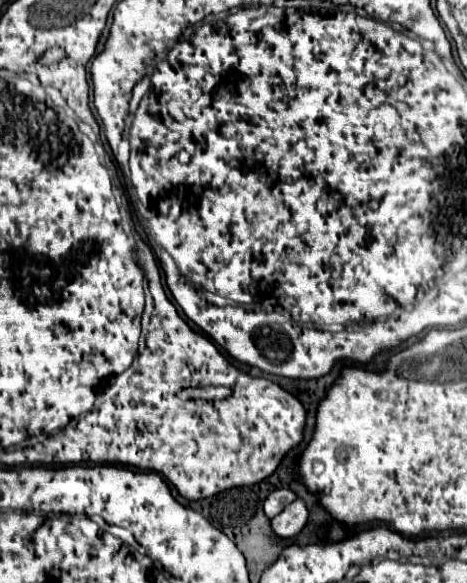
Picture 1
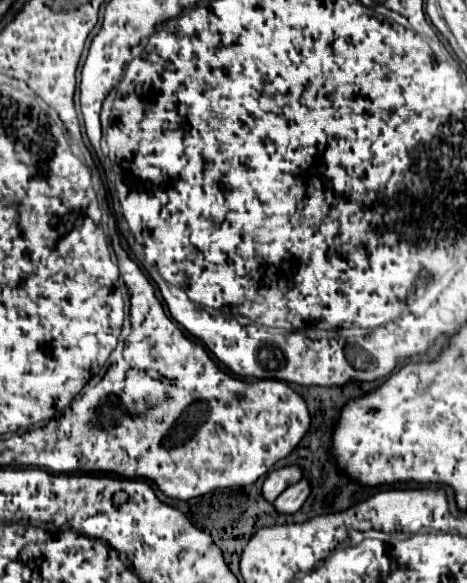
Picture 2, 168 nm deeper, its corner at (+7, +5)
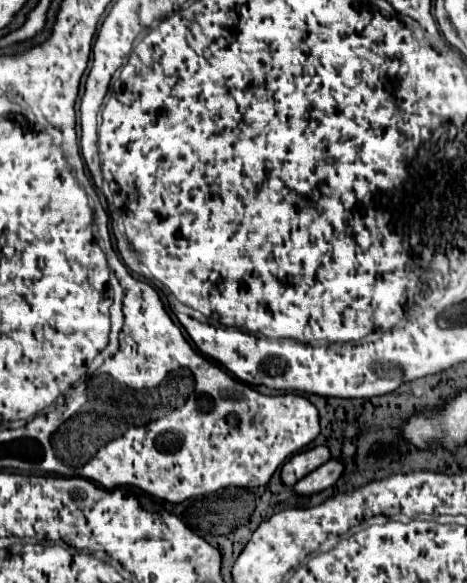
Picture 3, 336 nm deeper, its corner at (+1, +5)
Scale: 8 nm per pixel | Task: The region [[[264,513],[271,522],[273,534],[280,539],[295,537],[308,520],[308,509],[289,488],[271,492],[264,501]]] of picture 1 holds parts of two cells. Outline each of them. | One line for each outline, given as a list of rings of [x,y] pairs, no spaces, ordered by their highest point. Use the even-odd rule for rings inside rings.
[[[279,488],[271,492],[264,501],[264,513],[272,520],[283,512],[290,503],[297,500],[297,496],[289,488]]]
[[[301,499],[290,503],[283,512],[270,520],[273,534],[280,539],[295,537],[304,528],[308,520],[308,509]]]

